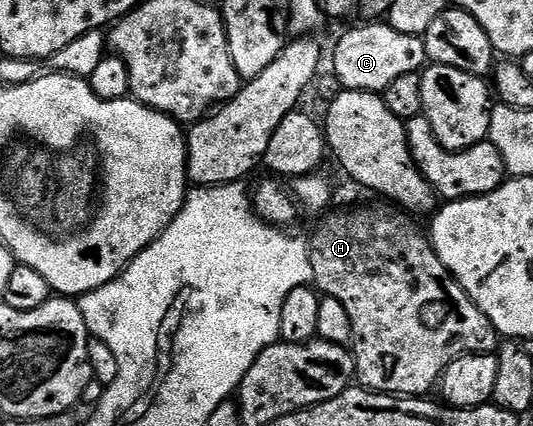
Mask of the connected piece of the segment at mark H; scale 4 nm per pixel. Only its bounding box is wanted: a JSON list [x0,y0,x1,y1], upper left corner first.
[309,208,497,398]

